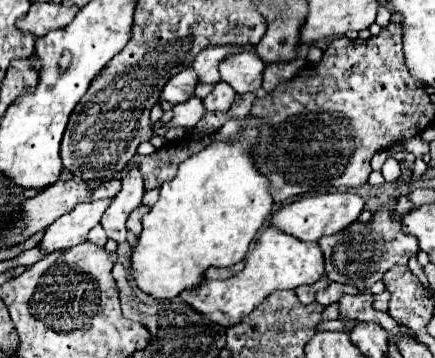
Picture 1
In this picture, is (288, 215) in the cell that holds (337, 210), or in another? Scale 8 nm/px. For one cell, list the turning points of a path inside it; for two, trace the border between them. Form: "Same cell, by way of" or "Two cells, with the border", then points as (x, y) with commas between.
Same cell, by way of (319, 211)

